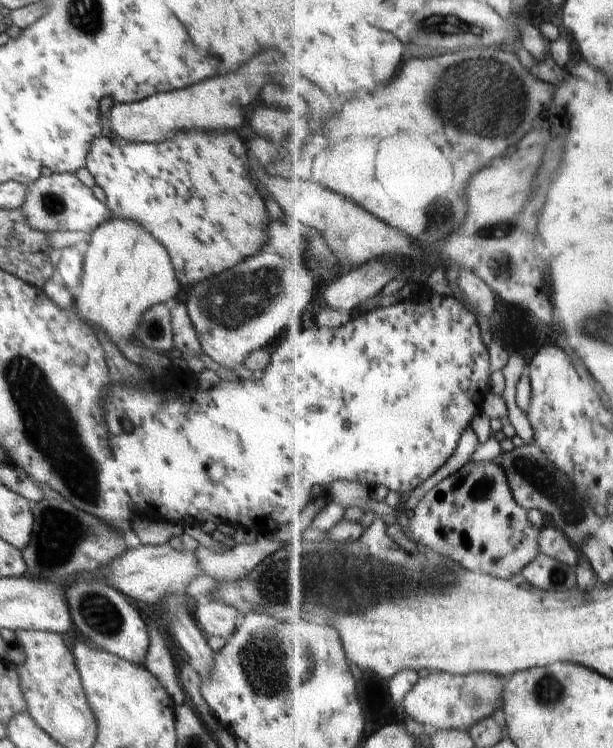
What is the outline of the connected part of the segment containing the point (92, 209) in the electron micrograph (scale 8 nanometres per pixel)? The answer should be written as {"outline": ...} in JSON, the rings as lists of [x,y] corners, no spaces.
{"outline":[[[53,173],[40,176],[25,186],[25,198],[20,208],[32,229],[46,234],[49,231],[80,231],[88,234],[111,217],[106,205],[99,202],[93,191],[85,186],[74,173]]]}

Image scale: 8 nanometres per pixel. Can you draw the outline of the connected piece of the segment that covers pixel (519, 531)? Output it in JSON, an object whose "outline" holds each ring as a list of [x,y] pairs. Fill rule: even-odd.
{"outline":[[[472,460],[457,474],[436,486],[414,511],[414,517],[410,518],[407,525],[402,526],[405,535],[420,548],[448,557],[474,573],[510,579],[522,574],[541,552],[539,546],[541,530],[530,522],[528,510],[516,501],[507,473],[497,462]]]}

